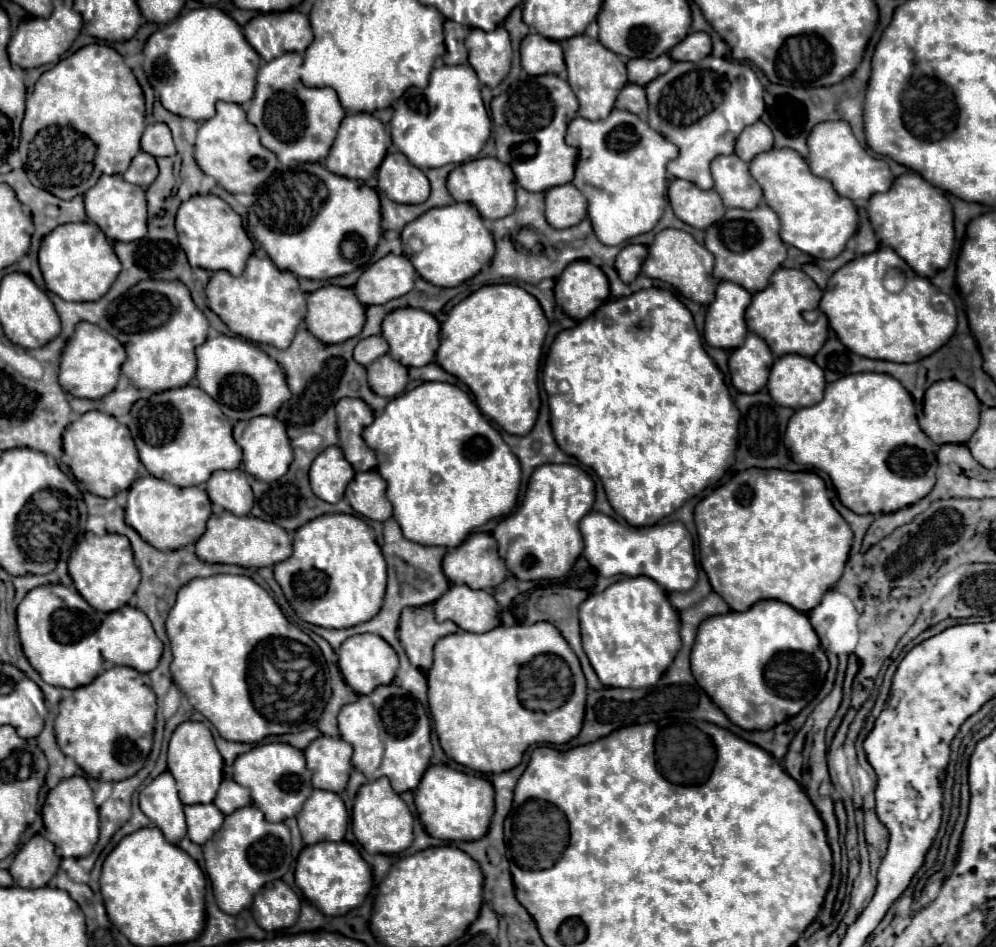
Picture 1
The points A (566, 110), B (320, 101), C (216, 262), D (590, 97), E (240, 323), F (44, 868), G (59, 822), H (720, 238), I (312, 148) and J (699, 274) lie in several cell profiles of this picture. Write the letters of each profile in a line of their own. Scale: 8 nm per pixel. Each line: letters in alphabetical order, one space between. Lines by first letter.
A
B I
C
D
E
F
G
H
J

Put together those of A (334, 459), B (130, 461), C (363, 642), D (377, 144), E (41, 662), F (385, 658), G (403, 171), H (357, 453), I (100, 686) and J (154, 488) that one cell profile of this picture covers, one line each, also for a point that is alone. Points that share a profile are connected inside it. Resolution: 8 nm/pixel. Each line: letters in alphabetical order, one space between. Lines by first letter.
A
B
C F
D
E
G
H
I
J

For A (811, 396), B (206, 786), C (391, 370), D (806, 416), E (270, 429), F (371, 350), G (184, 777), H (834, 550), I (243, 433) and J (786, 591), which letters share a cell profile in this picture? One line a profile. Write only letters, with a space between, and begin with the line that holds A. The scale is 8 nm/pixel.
A
B G
C
D
E I
F
H J

